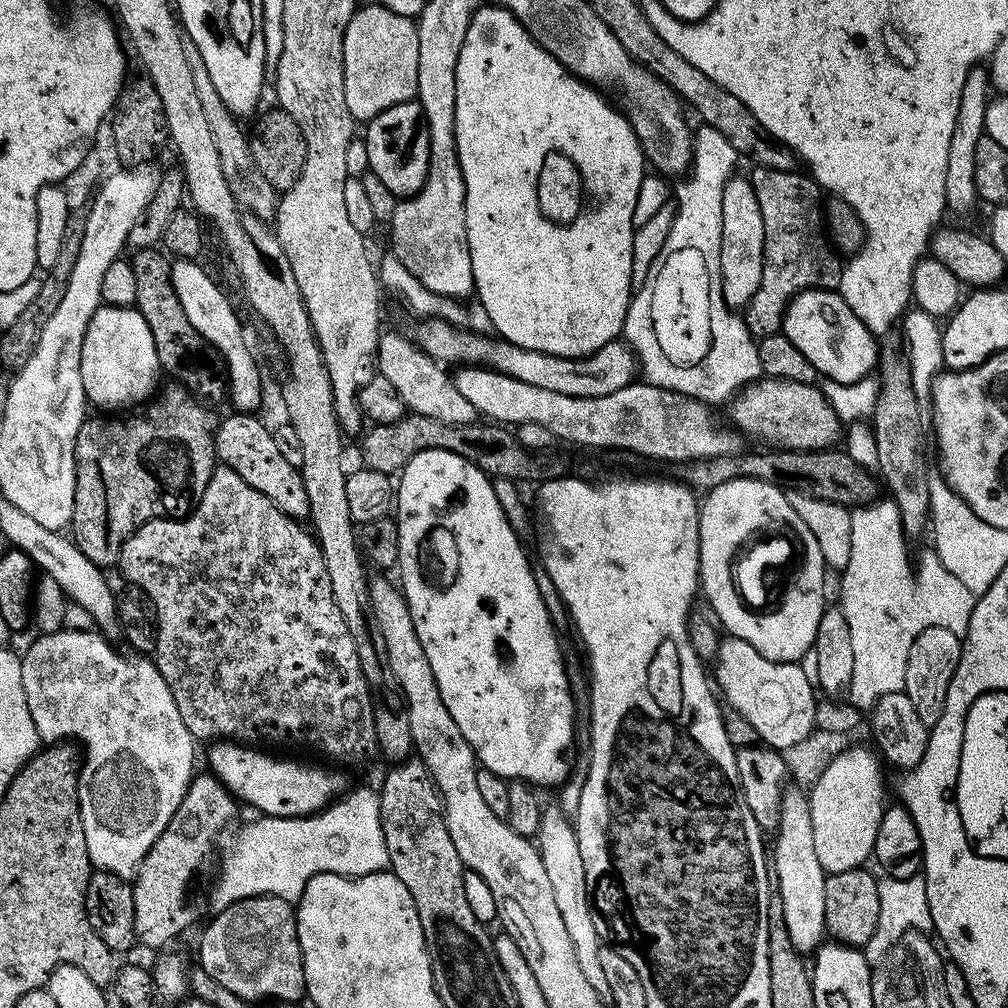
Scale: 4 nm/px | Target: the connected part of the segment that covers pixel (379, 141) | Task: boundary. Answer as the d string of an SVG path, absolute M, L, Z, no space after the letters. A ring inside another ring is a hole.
M415 99L383 109L362 133L366 146L368 170L390 189L398 198L415 196L426 182L430 166L430 138L422 106Z

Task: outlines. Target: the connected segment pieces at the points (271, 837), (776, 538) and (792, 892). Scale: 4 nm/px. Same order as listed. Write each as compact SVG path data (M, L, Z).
M375 787L360 788L357 792L349 791L347 794L341 795L339 799L323 808L321 812L314 812L310 816L266 816L261 815L260 820L252 820L249 824L244 824L236 832L236 837L232 840L232 845L224 852L224 861L220 864L220 877L216 880L216 885L212 888L212 904L213 909L219 910L230 906L239 900L245 900L251 896L277 896L283 900L291 900L299 902L304 893L304 884L312 876L317 876L323 872L330 874L338 874L339 876L365 876L366 874L374 874L375 872L383 872L389 867L388 855L386 854L386 838L382 834L382 822L380 821L380 793Z
M731 480L722 482L713 492L707 493L700 504L700 588L706 603L712 608L712 616L718 621L719 627L729 637L750 642L758 654L770 658L774 662L794 664L803 661L803 656L813 651L816 635L818 634L818 622L822 618L826 607L824 601L824 572L826 565L822 558L822 550L818 550L818 542L814 534L806 527L806 522L794 514L794 506L790 506L785 489L775 488L761 480Z
M785 791L784 807L780 810L780 827L776 829L774 839L776 839L774 884L786 910L786 930L790 930L790 942L794 942L794 946L801 954L815 953L826 936L824 930L826 873L818 862L818 854L814 850L814 826L810 822L810 806L805 793Z

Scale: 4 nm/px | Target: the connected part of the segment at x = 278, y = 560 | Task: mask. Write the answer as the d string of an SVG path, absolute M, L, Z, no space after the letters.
M218 466L212 471L210 482L206 486L206 494L202 494L199 504L183 518L161 518L159 520L147 520L145 524L120 547L119 571L124 571L124 576L128 579L127 583L134 588L141 590L148 595L150 602L154 602L156 607L156 617L158 618L158 642L154 653L154 663L156 669L162 674L166 686L174 694L174 706L178 706L178 715L182 722L186 722L186 730L190 730L192 739L197 742L220 742L227 738L232 742L243 742L248 746L259 745L259 740L269 740L276 744L279 740L293 740L296 744L305 744L308 748L317 748L324 756L329 756L332 760L364 760L367 756L376 756L378 749L376 747L376 735L374 734L374 714L372 713L372 699L370 690L366 686L366 678L362 678L362 666L358 666L358 653L354 650L354 638L350 638L350 630L346 630L346 622L342 619L342 614L338 611L338 602L334 602L334 594L330 590L330 574L326 574L326 562L320 549L315 535L307 527L303 528L301 521L295 516L287 516L270 498L259 493L254 487L250 486L245 479L240 478L234 470L225 466Z

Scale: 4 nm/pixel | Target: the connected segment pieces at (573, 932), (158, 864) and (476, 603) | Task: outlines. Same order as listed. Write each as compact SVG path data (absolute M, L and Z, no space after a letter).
M545 807L540 823L538 847L542 866L546 866L546 875L550 878L551 888L554 889L554 902L562 914L562 922L570 934L570 942L574 942L574 955L578 958L578 966L599 996L608 998L610 985L606 983L606 973L602 970L598 955L602 941L598 930L594 930L594 918L590 918L592 907L586 890L586 866L582 866L582 850L578 850L573 821L559 807Z
M211 774L193 775L186 794L174 810L174 818L150 846L131 881L134 894L134 930L136 939L148 948L163 949L175 936L180 936L196 920L192 901L192 883L204 868L208 856L216 852L216 839L236 816L238 801L228 787Z
M422 450L422 454L414 454L414 458L406 462L403 472L399 473L398 487L394 493L394 519L398 526L400 551L398 584L410 606L410 618L414 618L414 630L418 630L418 642L422 642L422 650L426 654L426 659L430 661L430 670L434 670L434 682L438 682L438 694L442 694L442 702L446 702L446 710L450 710L450 718L454 718L458 730L462 730L462 738L470 742L479 767L489 768L491 772L503 776L507 781L524 780L533 786L563 785L570 773L568 751L571 750L572 739L576 736L576 704L572 701L572 688L568 685L568 672L564 669L564 656L560 653L560 644L552 633L554 620L548 615L542 594L535 585L532 564L524 553L523 546L520 545L521 537L503 516L497 494L494 494L492 480L485 472L478 470L478 466L466 462L466 458L458 458L458 454L450 454L450 450Z

